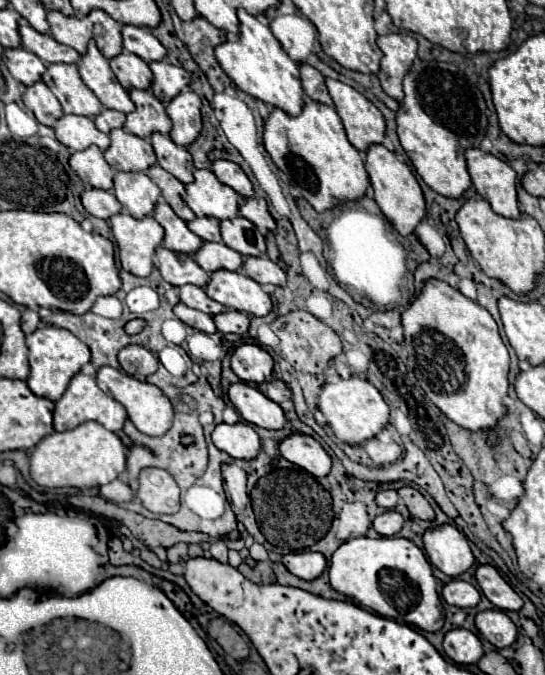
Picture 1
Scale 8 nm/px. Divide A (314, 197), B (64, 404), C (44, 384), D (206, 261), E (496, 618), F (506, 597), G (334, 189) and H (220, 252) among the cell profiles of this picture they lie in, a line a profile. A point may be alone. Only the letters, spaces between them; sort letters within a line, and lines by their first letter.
A G
B
C
D H
E
F

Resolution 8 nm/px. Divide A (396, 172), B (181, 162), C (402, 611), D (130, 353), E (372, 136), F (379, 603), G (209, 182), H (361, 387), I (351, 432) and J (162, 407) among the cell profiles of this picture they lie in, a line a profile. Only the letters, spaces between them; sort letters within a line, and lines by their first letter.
A
B
C F
D
E
G
H I
J

